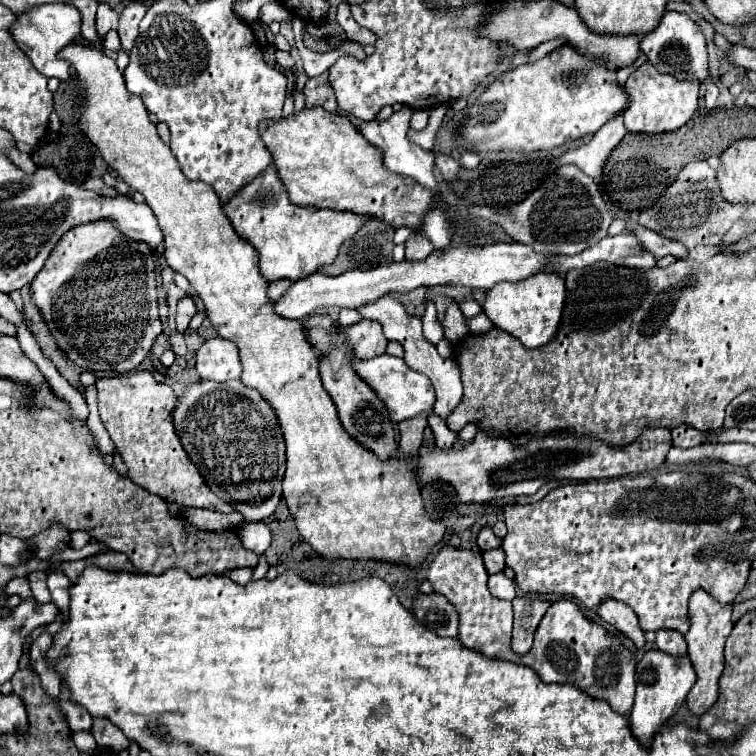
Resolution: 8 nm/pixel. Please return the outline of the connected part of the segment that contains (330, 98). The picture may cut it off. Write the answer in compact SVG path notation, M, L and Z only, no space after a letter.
M323 73L319 77L311 77L303 89L305 93L305 103L307 107L323 107L329 113L337 111L337 103L335 103L335 93L331 91L329 85L329 75Z

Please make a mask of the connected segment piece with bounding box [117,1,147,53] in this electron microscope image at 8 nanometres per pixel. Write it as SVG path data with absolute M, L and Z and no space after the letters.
M127 3L127 7L123 9L121 17L119 17L119 27L117 27L117 33L119 33L119 39L121 39L121 47L129 53L131 47L133 47L133 41L137 37L137 27L139 27L139 21L143 19L147 11L147 5L145 3Z

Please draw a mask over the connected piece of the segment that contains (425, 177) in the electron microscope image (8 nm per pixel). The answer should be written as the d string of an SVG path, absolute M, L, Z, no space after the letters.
M403 107L401 111L393 113L387 121L365 121L359 125L359 131L365 135L365 139L377 147L381 147L383 151L383 163L389 171L393 173L399 173L399 175L405 175L405 177L411 177L415 179L419 185L431 189L431 191L437 191L437 181L431 173L433 169L433 155L421 147L417 147L415 143L411 143L407 139L407 131L409 131L409 117L411 117L411 109L409 107Z

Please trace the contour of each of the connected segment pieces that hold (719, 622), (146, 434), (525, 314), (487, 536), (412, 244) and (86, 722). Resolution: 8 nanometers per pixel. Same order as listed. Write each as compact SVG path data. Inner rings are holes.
M697 591L689 599L689 615L691 615L691 629L687 631L685 639L689 645L689 659L695 669L697 681L687 693L687 707L693 715L701 717L719 699L717 681L723 673L723 663L725 663L723 649L733 629L733 623L731 623L731 607L719 607L719 603L715 603L715 599L711 599L705 591Z
M133 371L99 379L97 393L101 421L105 423L113 443L117 445L133 483L159 495L167 503L201 507L219 513L233 511L233 505L219 501L219 497L205 485L197 467L181 447L171 423L171 407L175 405L177 395L169 385L159 383L149 371Z
M539 273L523 283L495 283L485 293L483 311L493 321L495 327L503 329L505 333L517 337L523 347L535 349L543 347L555 337L561 313L563 313L563 299L565 299L565 279L557 273Z
M483 527L481 531L479 531L479 535L477 535L477 547L481 549L481 551L487 551L487 549L495 549L495 547L499 547L501 545L501 539L497 539L495 537L495 533L489 529L489 527Z
M413 233L405 243L405 261L421 261L425 259L435 247L423 233Z
M61 687L61 707L63 707L65 713L67 713L71 731L91 731L91 727L93 727L93 717L91 717L83 707L79 707L77 703L71 703L67 687Z

